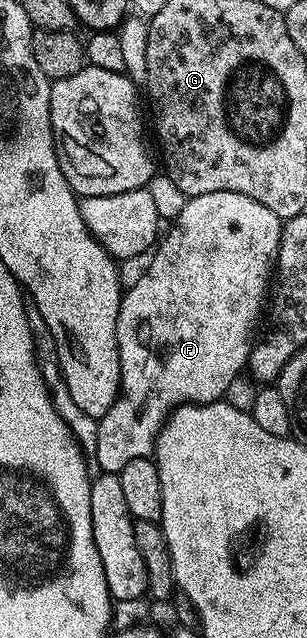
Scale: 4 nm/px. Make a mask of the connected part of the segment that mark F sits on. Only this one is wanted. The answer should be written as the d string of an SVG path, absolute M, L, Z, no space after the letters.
M214 191L206 195L189 197L185 200L182 211L178 214L176 220L171 222L169 229L172 230L168 234L165 232L159 238L154 252L151 254L151 257L153 256L152 262L147 262L142 276L127 286L126 292L120 299L120 311L116 324L116 342L120 355L120 392L116 401L110 407L110 411L106 411L106 415L99 418L96 426L94 460L96 460L97 470L100 473L119 475L122 467L126 467L126 463L130 463L130 459L152 457L160 431L164 428L173 409L179 409L182 405L208 405L212 401L221 400L227 394L230 383L234 383L234 379L245 372L248 354L251 353L254 344L252 328L256 325L256 316L259 315L260 308L263 305L265 308L266 298L270 293L270 278L273 276L276 256L280 250L281 228L282 219L278 215L274 215L274 211L270 211L270 207L262 207L262 203L258 203L241 193Z

